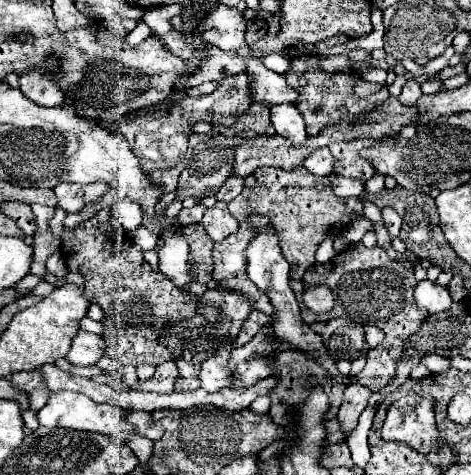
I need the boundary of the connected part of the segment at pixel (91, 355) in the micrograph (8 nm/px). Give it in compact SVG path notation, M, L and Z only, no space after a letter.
M80 331L72 339L72 347L66 353L66 359L78 367L90 367L90 365L96 365L96 361L104 355L104 349L106 349L106 345L104 345L102 337Z

